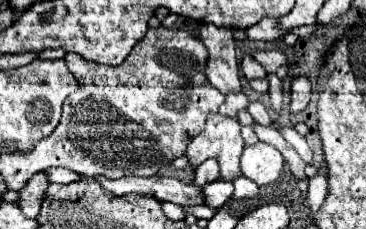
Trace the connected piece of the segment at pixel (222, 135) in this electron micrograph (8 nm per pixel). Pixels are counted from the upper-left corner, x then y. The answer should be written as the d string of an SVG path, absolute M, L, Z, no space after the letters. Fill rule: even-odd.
M213 114L207 118L207 124L201 134L197 134L187 148L187 158L191 160L191 170L197 168L197 164L205 162L207 158L217 156L221 160L221 178L233 180L241 174L239 158L245 148L245 142L241 138L241 126L237 120Z

